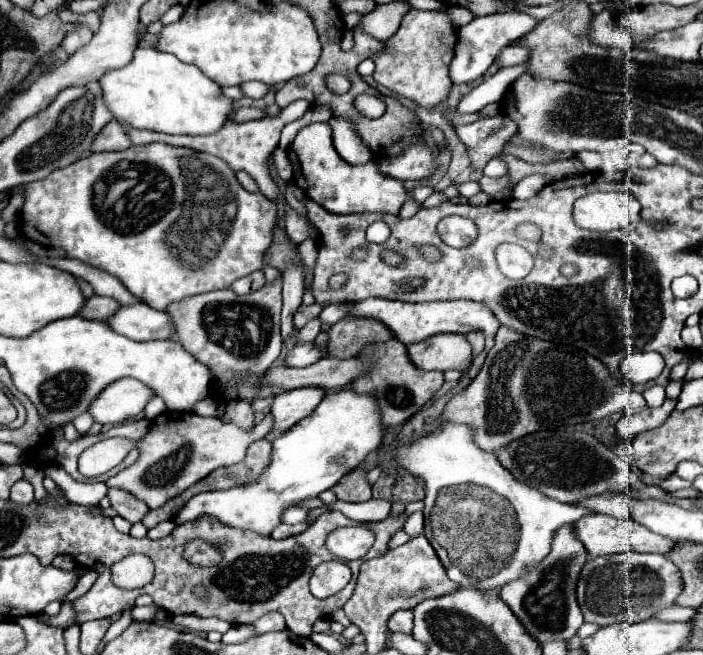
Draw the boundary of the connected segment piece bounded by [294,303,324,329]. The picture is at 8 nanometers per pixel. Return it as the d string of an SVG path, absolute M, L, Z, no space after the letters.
M314 303L314 305L300 305L298 307L298 311L296 311L296 319L294 319L294 327L296 329L302 329L310 319L314 319L314 317L318 317L320 315L320 311L322 311L324 307L318 303Z

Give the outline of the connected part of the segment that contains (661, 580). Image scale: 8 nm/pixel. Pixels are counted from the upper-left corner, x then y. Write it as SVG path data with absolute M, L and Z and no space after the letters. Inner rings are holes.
M616 553L610 557L592 557L586 561L576 587L578 605L582 609L584 621L596 623L600 627L622 623L622 621L642 621L652 617L656 611L670 607L682 591L682 579L678 567L662 555L628 555Z

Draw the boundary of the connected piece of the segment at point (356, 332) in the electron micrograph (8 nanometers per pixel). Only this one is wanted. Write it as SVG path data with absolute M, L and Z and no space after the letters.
M344 317L342 321L334 323L326 333L328 357L336 359L350 359L366 345L390 339L390 333L386 333L386 327L382 327L378 321L356 317Z

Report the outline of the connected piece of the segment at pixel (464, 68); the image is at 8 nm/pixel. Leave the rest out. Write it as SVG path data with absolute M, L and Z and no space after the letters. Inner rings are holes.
M494 13L494 15L486 15L486 17L474 17L468 25L458 29L458 41L456 41L456 55L450 63L450 79L452 83L460 85L460 83L468 83L474 81L478 77L482 77L486 73L486 69L494 63L498 51L506 45L510 45L512 41L524 37L526 33L530 33L532 29L536 29L540 23L540 19L530 17L528 13Z

